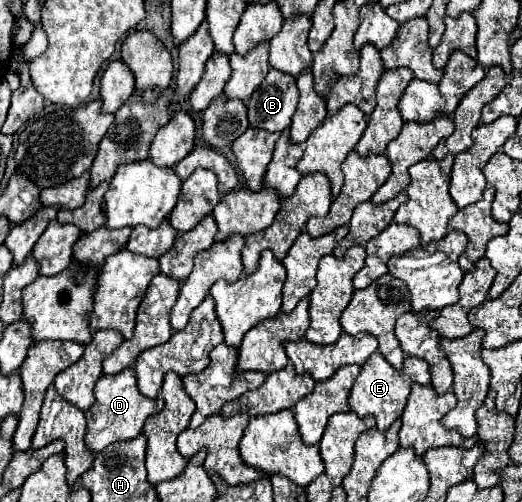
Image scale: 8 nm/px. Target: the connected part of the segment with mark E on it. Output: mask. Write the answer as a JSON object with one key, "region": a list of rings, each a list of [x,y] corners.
{"region":[[[374,352],[368,362],[362,366],[356,382],[354,382],[354,388],[350,392],[350,408],[352,412],[356,412],[358,416],[374,416],[376,418],[376,428],[380,432],[388,430],[392,426],[392,422],[396,418],[400,418],[404,406],[406,406],[406,400],[408,400],[408,394],[410,394],[410,388],[414,382],[418,384],[424,384],[428,386],[432,380],[430,376],[430,370],[428,370],[428,364],[420,358],[406,358],[404,360],[404,368],[402,370],[394,370],[378,352]]]}

